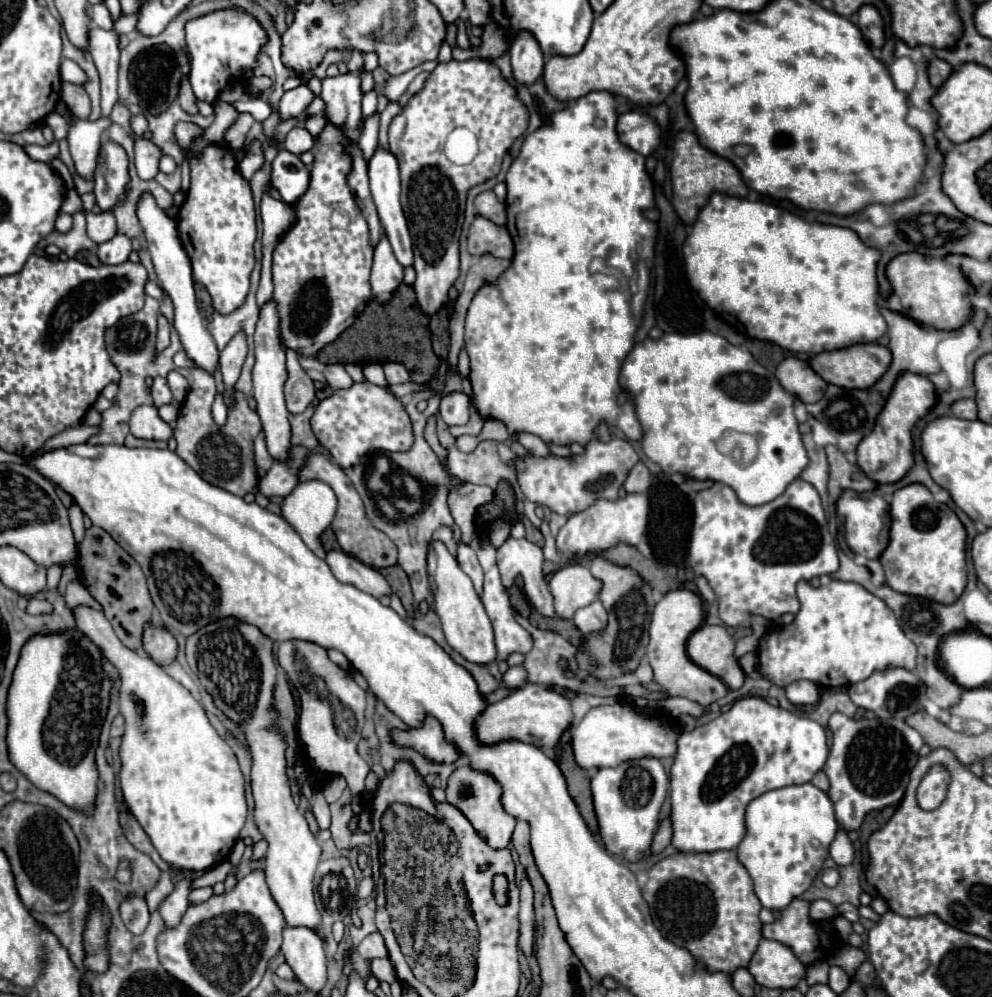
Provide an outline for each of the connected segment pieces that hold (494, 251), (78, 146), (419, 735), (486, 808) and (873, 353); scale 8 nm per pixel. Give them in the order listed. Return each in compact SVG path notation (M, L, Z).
M478 215L468 233L468 251L474 257L490 253L494 257L512 259L514 245L506 227L500 227Z
M72 117L72 125L68 131L68 143L72 161L76 167L76 173L92 181L94 171L100 159L100 145L102 145L102 133L110 127L110 119L98 119L98 121L82 121Z
M432 715L424 717L422 727L392 729L390 739L398 747L410 747L418 751L432 763L454 763L462 757L460 751L446 739L442 725Z
M466 761L458 763L456 771L448 777L446 801L458 807L458 811L462 811L462 815L474 825L474 829L496 849L502 849L510 843L516 825L516 819L512 815L506 815L500 797L502 797L502 785L492 775L486 775L484 771L474 771Z
M860 343L838 351L828 351L812 357L812 369L826 381L844 389L862 389L870 387L874 379L880 379L886 373L886 367L890 367L890 349L878 343Z

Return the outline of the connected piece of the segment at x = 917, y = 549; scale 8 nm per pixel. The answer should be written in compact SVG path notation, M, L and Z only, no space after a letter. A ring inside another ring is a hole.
M908 485L894 493L890 503L890 543L880 557L886 583L904 595L918 595L938 603L956 603L968 583L966 575L966 529L956 513L934 501L924 485Z

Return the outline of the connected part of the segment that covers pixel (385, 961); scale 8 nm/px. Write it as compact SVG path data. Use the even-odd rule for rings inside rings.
M388 957L382 959L374 959L372 961L372 973L378 981L396 981L396 973L394 973L394 965Z

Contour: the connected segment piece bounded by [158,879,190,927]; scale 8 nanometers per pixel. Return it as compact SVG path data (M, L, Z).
M180 881L172 895L168 895L162 905L160 905L160 917L166 927L176 927L182 921L182 915L186 913L188 907L188 893L190 893L190 881Z

